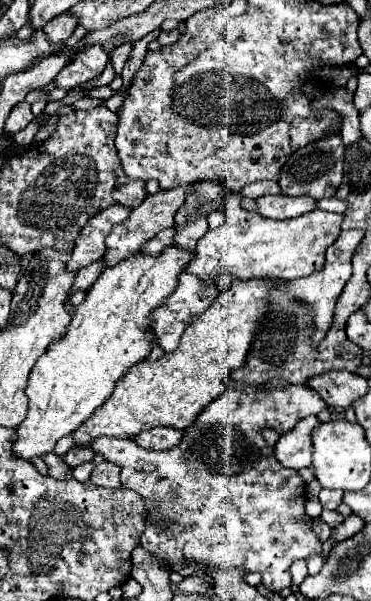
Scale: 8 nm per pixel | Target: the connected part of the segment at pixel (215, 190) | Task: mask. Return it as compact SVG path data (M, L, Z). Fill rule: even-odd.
M195 181L197 193L189 193L189 201L177 209L177 237L173 237L175 247L195 251L195 243L209 231L207 217L221 205L221 197L227 193L225 181Z

